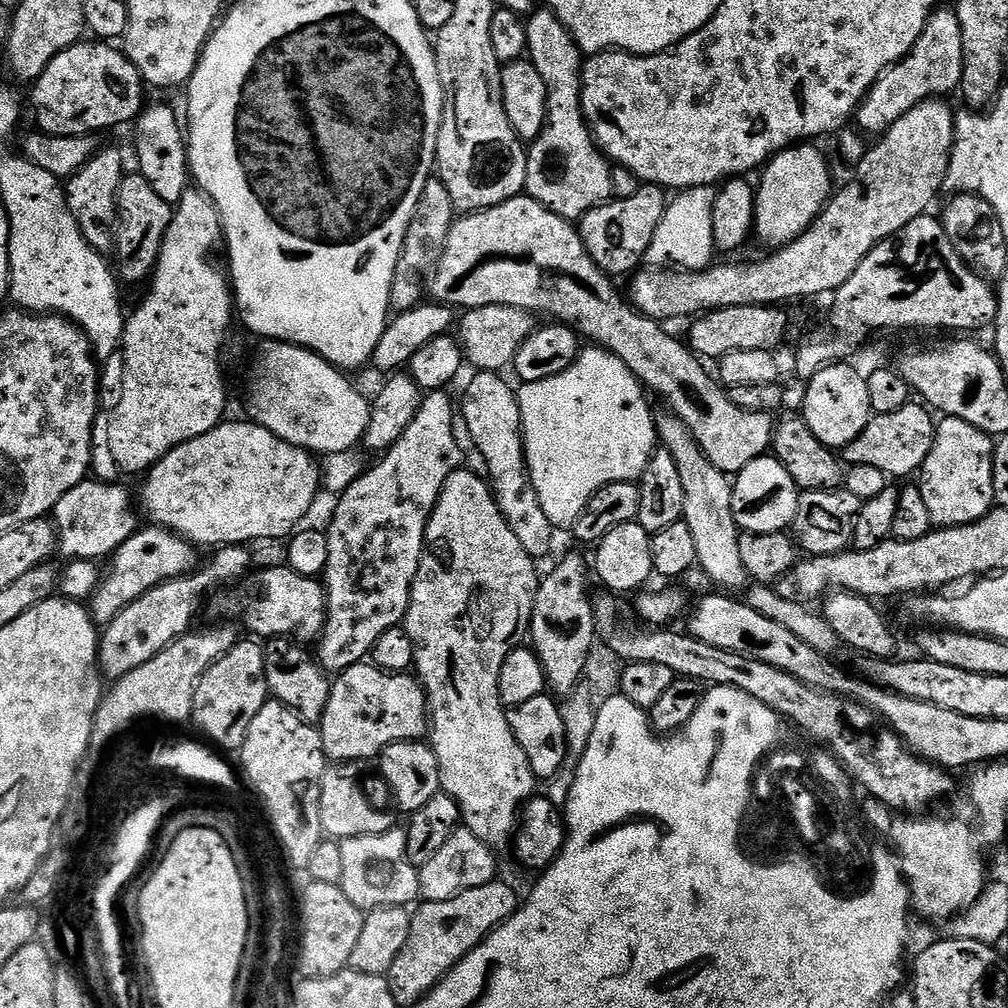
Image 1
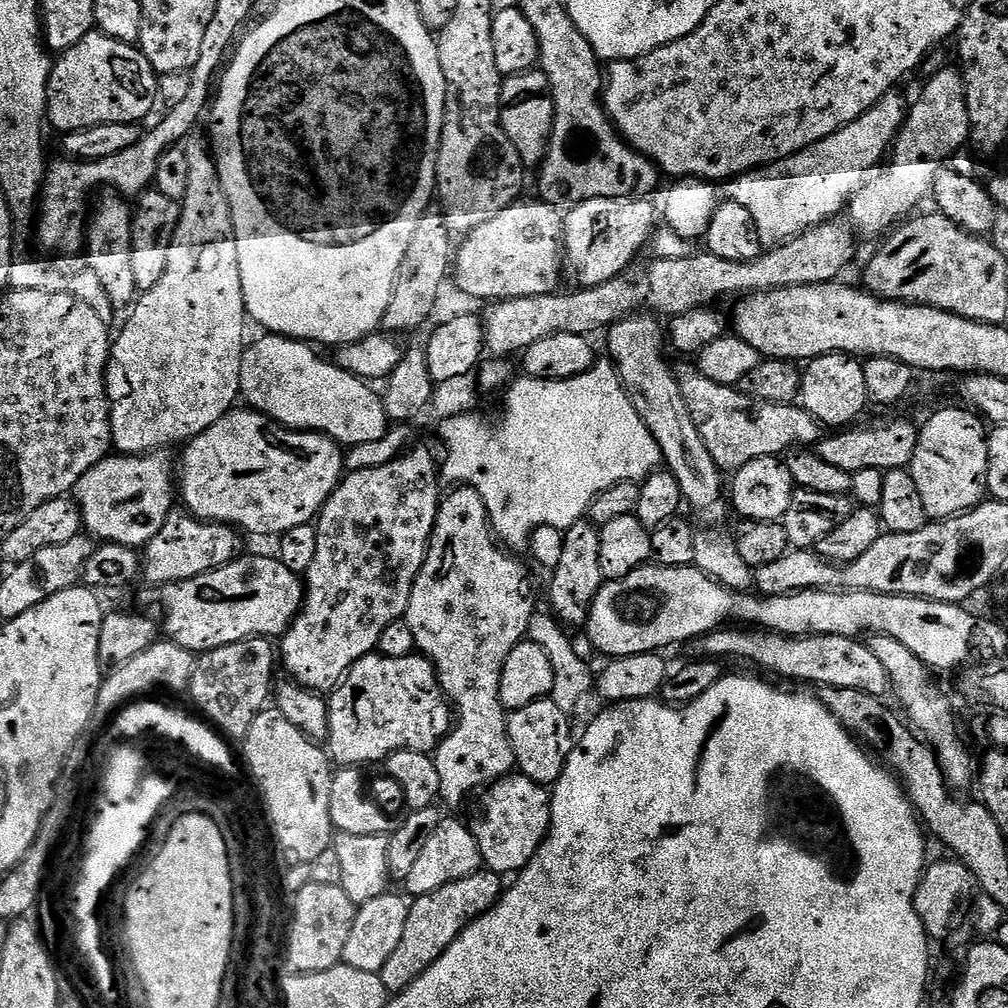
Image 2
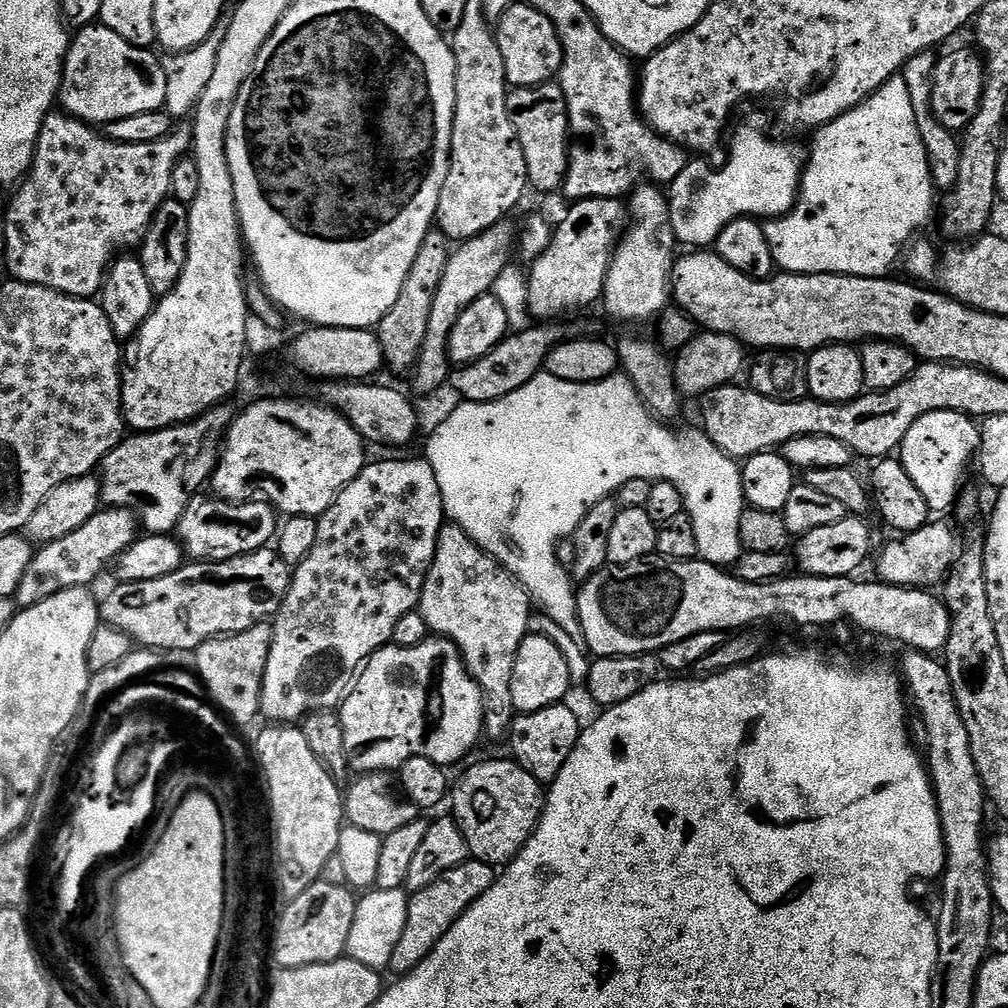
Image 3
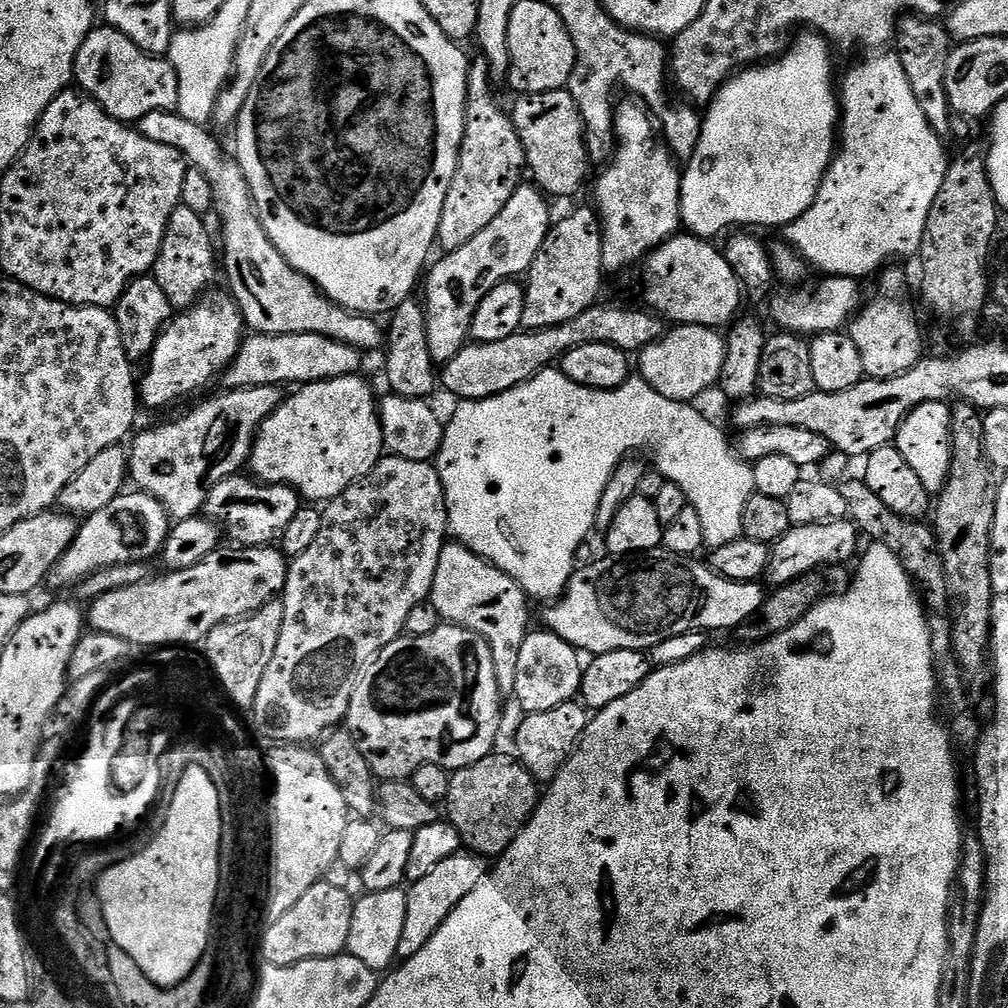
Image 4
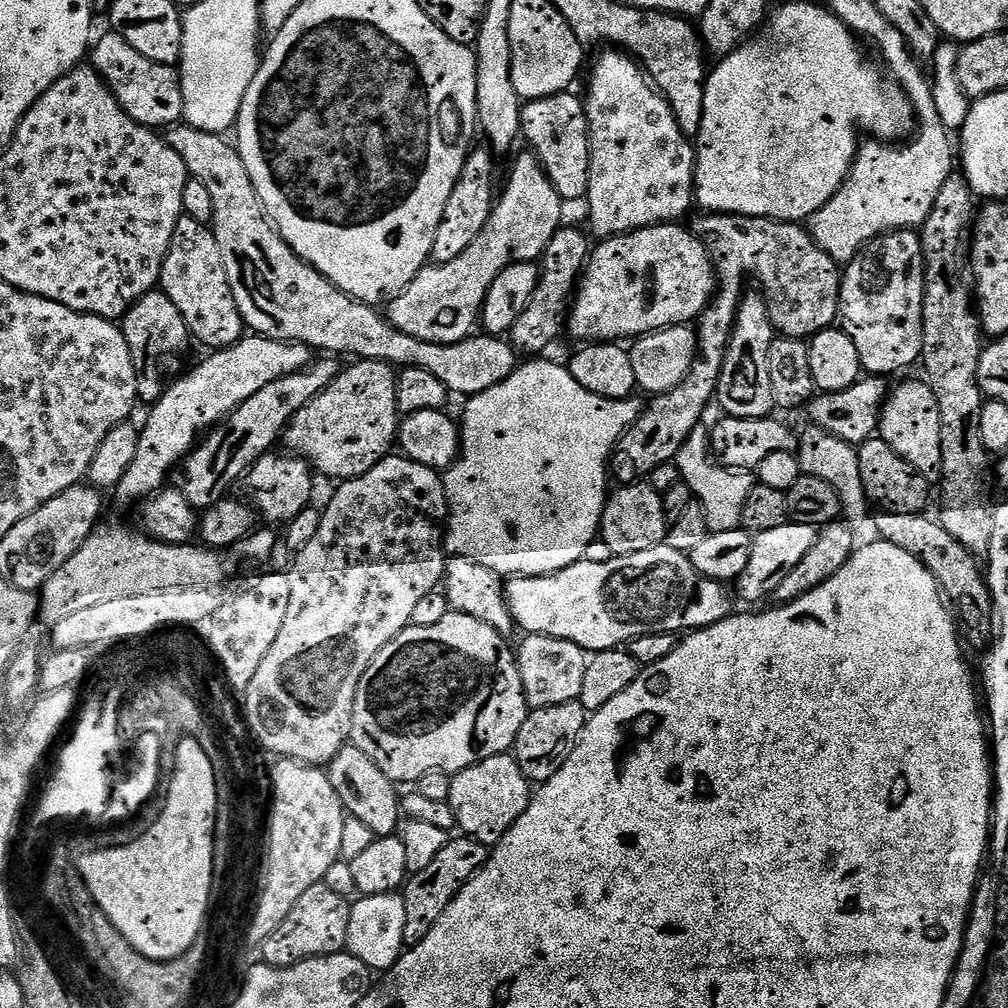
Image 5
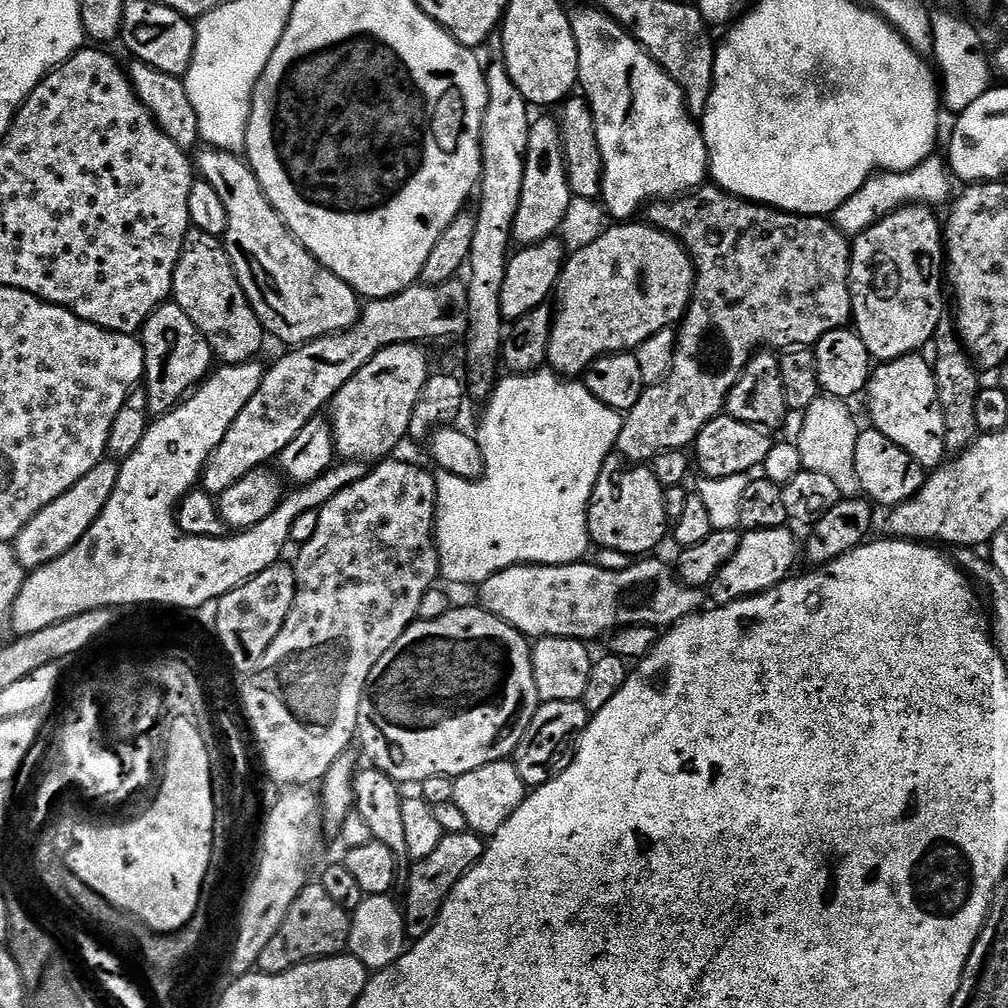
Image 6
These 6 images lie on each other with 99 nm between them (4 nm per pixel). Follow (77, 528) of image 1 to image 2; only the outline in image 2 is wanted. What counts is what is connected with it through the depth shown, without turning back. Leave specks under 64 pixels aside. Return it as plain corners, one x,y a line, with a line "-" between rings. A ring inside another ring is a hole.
164,450
152,451
147,455
109,454
90,470
86,470
74,489
74,499
80,507
80,517
84,523
83,531
100,542
143,549
150,538
162,530
166,518
174,510
172,495
177,495
178,484
174,479
174,464
172,468
172,460
168,455

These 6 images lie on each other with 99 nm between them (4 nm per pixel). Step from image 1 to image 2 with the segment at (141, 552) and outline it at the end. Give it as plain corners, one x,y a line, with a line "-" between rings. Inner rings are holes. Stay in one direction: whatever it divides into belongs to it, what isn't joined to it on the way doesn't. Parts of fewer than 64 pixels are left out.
173,510
162,530
158,530
142,549
143,579
148,579
152,586
163,586
198,578
198,574
212,572
237,559
242,552
240,539
241,533
230,524
210,524
187,510

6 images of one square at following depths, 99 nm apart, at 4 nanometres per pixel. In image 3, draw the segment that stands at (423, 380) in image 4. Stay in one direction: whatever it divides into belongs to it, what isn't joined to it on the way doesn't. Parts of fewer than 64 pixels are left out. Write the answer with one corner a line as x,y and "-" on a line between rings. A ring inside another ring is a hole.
438,230
428,232
422,246
418,246
418,258
414,258
414,266
410,266
406,282
402,282
402,294
398,294
398,302
394,302
386,318
382,318
375,329
384,351
384,368
396,376
404,376
407,372
409,375
420,361
422,342
426,342
426,330
430,326
430,310
434,306
449,255
450,241

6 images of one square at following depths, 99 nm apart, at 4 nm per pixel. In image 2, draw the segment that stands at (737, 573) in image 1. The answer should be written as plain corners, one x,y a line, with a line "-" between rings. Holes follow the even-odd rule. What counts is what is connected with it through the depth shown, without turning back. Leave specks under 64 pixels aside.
637,314
634,316
626,316
623,320
618,321
617,324
612,325
611,328
607,329
606,336
608,336
608,356
607,359
610,361
613,368
615,368
616,372
620,376
620,382
624,385
624,388
628,392
628,397
632,399
632,405
636,407
638,410
638,414
642,418
642,422
646,426
646,430
650,430
650,434
653,436
654,439
658,442
661,459
667,468
667,471
672,472
675,478
678,480
679,489
682,490
683,496
685,499
685,503
688,506
692,506
700,519
704,520
706,523
705,525
708,526
716,526
716,524
722,521
726,516
726,510
728,511
728,504
727,501
724,499
722,500
722,479
723,475
718,468
717,464
714,462
714,458
710,455
710,450
706,447
706,442
702,442
702,434
698,434
698,426
694,426
694,418
690,418
690,410
686,410
686,398
682,398
682,390
680,389
680,383
676,381
676,372
674,368
671,368
668,365
668,360
664,357
664,344
666,348
666,332
665,329
662,327
660,328
661,321
657,319
655,315
652,314

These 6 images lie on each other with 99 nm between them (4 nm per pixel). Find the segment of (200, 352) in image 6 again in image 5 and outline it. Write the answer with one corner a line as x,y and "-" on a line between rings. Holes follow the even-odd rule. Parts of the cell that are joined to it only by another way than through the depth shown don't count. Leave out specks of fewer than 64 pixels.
153,290
137,300
122,318
122,331
126,338
126,346
130,346
130,354
136,371
136,399
141,405
151,406
164,393
166,380
164,375
168,367
175,362
176,356
184,352
190,341
190,333
182,314
178,314
178,306
170,302
170,298
159,290

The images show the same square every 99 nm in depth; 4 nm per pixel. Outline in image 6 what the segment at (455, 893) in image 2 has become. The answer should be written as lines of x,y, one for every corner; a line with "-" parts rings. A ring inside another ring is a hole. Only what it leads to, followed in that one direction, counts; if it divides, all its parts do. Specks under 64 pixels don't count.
469,830
462,834
445,834
442,842
426,858
411,865
412,873
408,876
408,901
403,901
402,908
406,913
406,928
409,933
423,934
432,927
433,920
450,898
454,886
484,856
485,837

